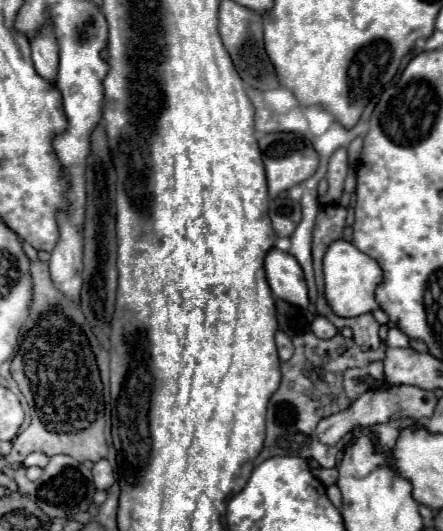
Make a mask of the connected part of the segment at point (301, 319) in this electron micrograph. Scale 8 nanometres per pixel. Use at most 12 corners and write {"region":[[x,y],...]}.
{"region":[[276,298],[276,318],[288,336],[310,330],[310,312]]}

